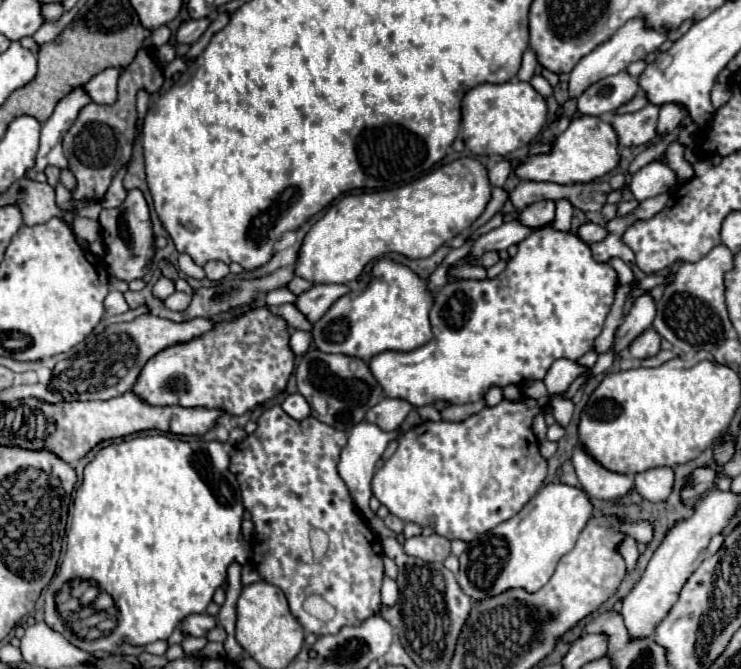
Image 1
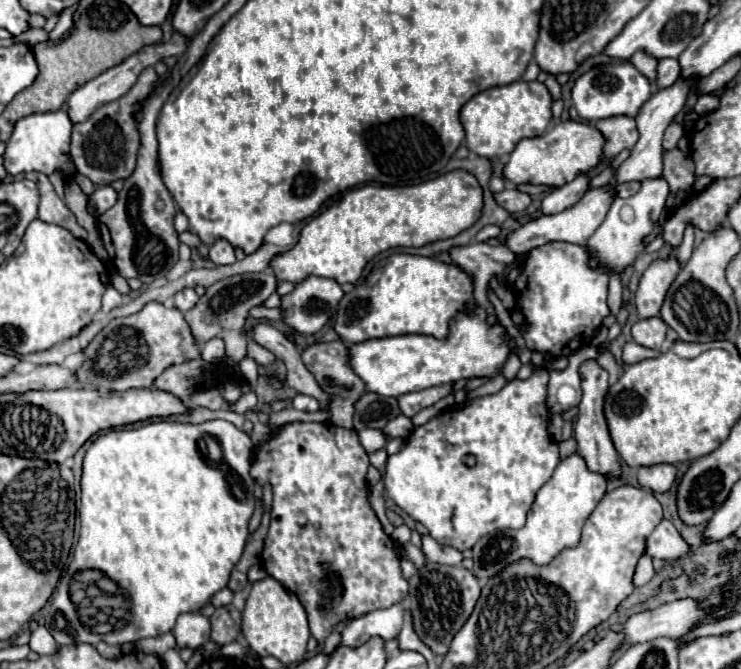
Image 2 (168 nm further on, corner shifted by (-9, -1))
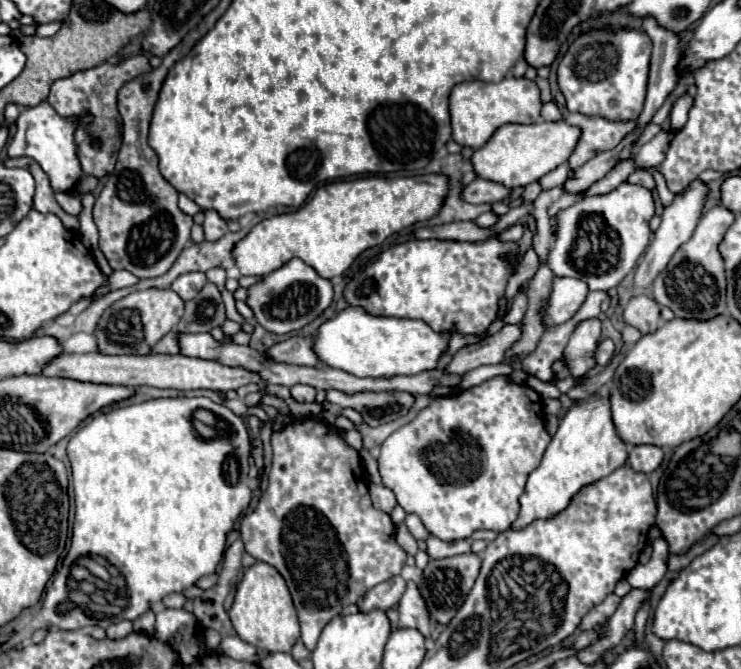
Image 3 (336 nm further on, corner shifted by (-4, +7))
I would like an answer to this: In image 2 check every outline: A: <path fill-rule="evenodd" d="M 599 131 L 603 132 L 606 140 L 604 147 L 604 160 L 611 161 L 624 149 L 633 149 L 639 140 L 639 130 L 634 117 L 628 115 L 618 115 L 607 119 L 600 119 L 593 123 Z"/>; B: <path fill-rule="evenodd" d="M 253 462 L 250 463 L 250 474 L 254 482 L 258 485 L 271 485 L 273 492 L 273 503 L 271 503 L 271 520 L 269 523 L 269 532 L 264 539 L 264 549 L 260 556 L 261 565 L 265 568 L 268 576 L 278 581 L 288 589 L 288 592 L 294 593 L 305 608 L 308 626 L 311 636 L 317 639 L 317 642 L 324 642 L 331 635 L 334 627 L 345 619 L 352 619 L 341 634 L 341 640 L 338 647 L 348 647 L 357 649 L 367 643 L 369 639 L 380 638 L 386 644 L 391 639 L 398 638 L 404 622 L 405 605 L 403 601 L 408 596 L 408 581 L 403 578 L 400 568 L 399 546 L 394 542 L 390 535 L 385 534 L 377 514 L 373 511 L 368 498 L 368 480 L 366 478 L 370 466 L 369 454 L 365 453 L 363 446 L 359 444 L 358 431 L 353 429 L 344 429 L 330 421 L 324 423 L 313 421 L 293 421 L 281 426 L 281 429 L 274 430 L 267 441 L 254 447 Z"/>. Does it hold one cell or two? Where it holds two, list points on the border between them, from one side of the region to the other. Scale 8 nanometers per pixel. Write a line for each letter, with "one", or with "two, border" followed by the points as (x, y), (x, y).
A: one
B: two, border (402, 602), (399, 601), (388, 607), (370, 610), (351, 618)

